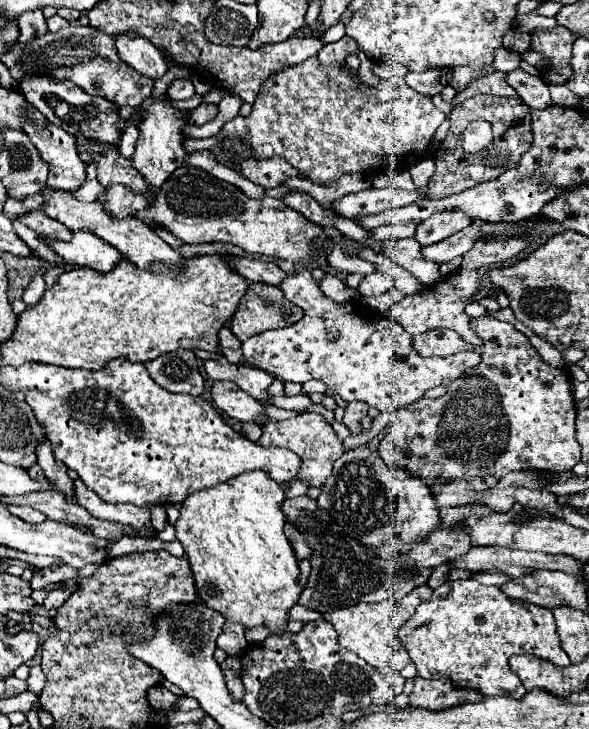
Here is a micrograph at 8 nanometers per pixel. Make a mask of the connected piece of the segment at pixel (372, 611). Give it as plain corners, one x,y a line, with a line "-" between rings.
419,586
419,588
411,590
401,600
387,598
387,600
381,600
381,602
359,602
355,606
325,612
323,618
335,626
335,630
339,634
339,644
345,650
357,654
359,658
363,658
371,666
379,668
381,672
393,674
393,672
399,672
409,662
409,654
407,654
403,642
399,640
399,626
415,612
415,608
421,602
427,602
431,592
433,590
427,588
427,586

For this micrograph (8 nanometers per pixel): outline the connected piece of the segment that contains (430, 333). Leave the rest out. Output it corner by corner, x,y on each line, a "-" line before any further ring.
431,328
423,334
413,336
413,348
421,358
445,358
463,350
471,350
467,342
449,328

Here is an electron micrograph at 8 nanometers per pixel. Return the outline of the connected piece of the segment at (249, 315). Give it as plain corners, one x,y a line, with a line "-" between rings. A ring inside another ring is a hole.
263,282
251,284
247,298
231,318
231,332
243,342
255,334
275,328
287,328
303,318
303,310
291,304
277,286

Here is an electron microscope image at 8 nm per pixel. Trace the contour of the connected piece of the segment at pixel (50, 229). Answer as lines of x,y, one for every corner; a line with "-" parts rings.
39,210
25,212
25,214
17,216
15,220
29,226
31,230
35,230
41,236
49,236
49,238
55,238
55,240
71,240
71,230
67,230
67,226
63,226
61,222
55,222
53,218
45,216

